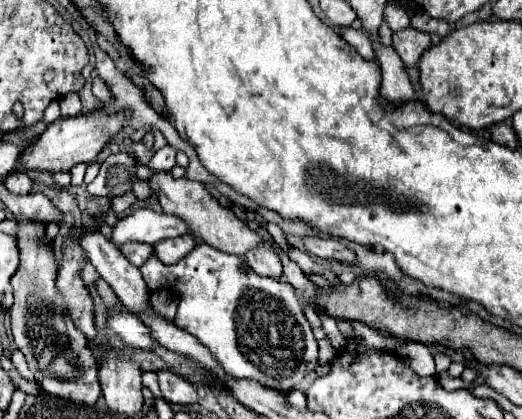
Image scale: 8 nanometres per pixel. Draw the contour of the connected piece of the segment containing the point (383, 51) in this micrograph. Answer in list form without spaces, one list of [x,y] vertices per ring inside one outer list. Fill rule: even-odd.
[[[376,36],[374,44],[376,44],[376,58],[382,68],[382,96],[392,100],[392,104],[404,104],[414,94],[406,68],[400,56],[394,52],[394,48],[382,48]]]

